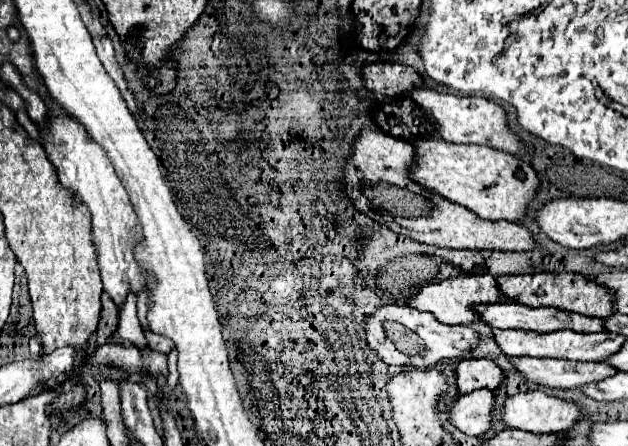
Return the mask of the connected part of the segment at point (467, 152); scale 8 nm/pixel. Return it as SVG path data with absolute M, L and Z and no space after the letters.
M443 139L413 141L415 161L409 167L411 181L423 189L437 193L451 203L463 205L489 221L517 221L523 217L531 197L537 191L539 179L531 165L511 153L479 145L455 145Z

